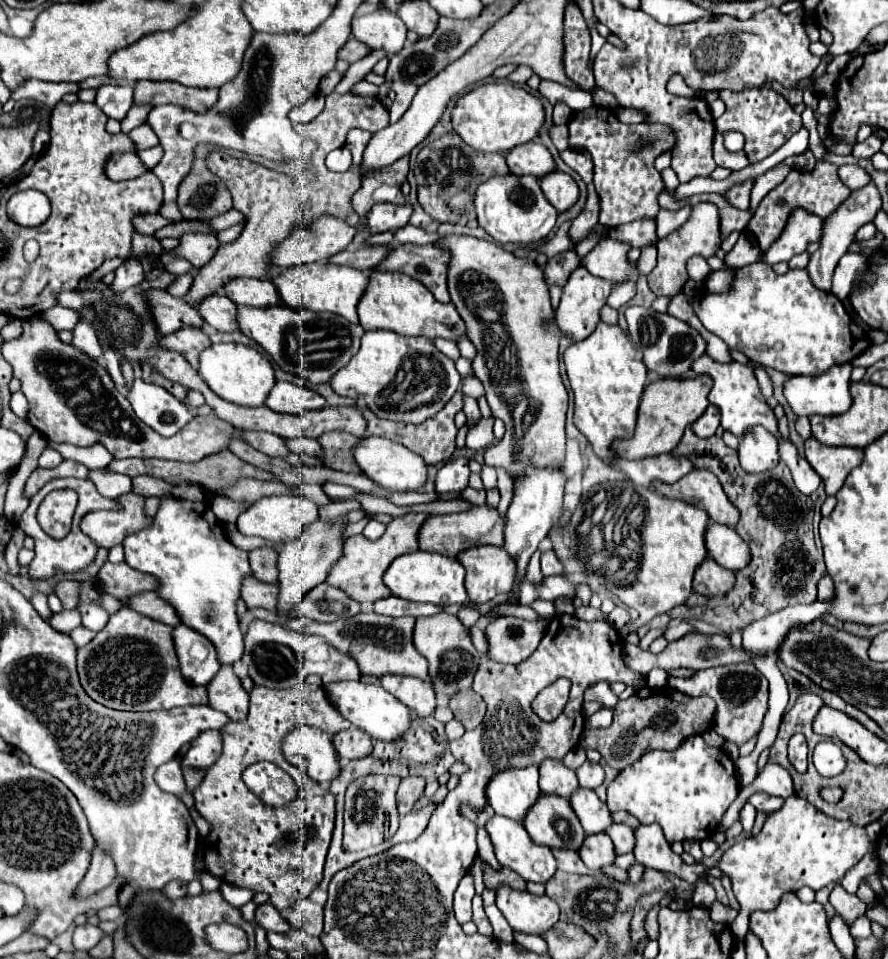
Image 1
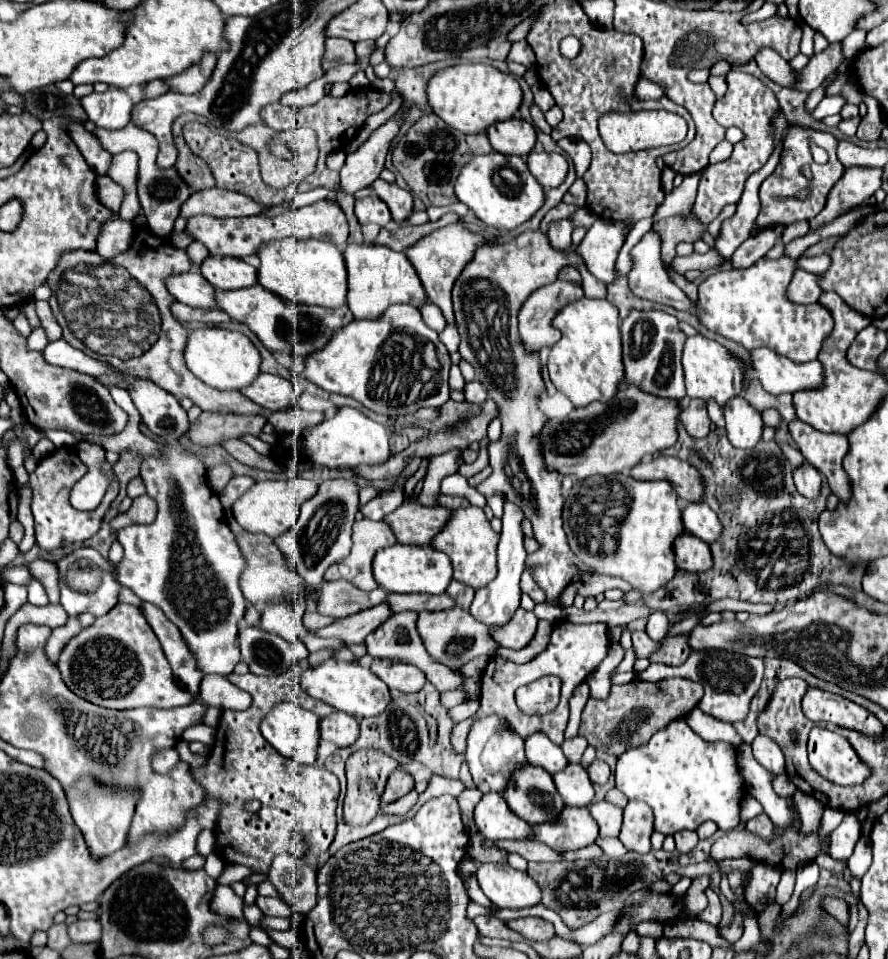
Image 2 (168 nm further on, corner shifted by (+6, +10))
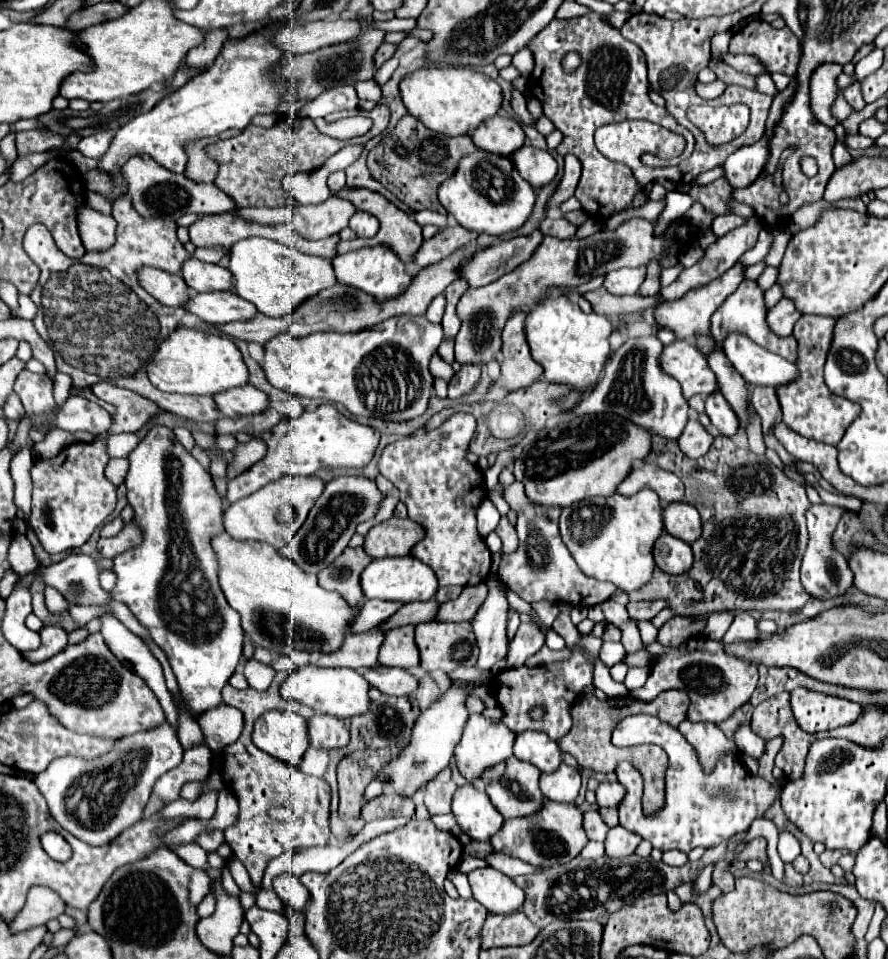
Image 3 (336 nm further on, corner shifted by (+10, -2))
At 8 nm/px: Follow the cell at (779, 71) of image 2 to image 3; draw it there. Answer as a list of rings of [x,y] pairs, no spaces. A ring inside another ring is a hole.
[[[725,54],[723,60],[725,60],[725,64],[733,66],[735,70],[745,72],[745,74],[749,74],[749,76],[753,76],[753,78],[757,78],[757,76],[761,76],[761,74],[767,74],[767,68],[765,68],[763,62],[759,62],[755,56],[747,56],[747,54],[741,54],[741,56]]]

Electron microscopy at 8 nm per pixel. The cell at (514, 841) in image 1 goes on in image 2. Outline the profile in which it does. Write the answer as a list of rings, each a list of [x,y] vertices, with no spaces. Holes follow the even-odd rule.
[[[483,794],[475,806],[475,824],[489,840],[525,840],[531,828],[517,818],[501,794]]]

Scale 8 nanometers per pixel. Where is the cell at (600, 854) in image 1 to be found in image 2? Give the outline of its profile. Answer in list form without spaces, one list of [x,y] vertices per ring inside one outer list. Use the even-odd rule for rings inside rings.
[[[565,806],[563,814],[553,824],[531,826],[533,842],[543,842],[555,852],[585,848],[597,838],[597,822],[591,818],[587,808]]]

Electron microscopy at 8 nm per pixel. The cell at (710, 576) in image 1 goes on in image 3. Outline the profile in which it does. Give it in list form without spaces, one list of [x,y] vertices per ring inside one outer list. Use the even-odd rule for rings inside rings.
[[[663,534],[655,542],[653,554],[655,554],[657,568],[667,574],[687,574],[695,562],[691,546],[685,542],[679,542],[679,538],[671,534]]]

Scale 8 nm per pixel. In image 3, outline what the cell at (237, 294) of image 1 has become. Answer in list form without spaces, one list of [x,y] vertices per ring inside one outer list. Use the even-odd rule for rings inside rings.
[[[195,258],[183,266],[183,280],[195,292],[231,292],[233,274],[219,264],[205,264]]]

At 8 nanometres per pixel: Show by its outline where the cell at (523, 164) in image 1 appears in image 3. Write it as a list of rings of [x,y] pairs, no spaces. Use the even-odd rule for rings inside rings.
[[[499,114],[483,122],[483,126],[477,126],[471,138],[477,148],[499,156],[513,156],[525,144],[523,128],[515,120]]]

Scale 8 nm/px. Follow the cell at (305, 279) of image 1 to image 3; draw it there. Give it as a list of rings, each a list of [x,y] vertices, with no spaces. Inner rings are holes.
[[[245,238],[231,248],[229,270],[235,278],[235,294],[253,302],[261,314],[287,316],[293,308],[337,284],[333,266],[327,258],[303,254],[267,238]]]

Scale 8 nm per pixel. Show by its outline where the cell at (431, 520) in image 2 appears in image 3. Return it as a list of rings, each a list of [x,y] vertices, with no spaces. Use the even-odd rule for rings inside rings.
[[[393,516],[387,522],[381,522],[379,526],[373,526],[369,530],[363,548],[373,558],[407,556],[411,554],[411,548],[423,538],[425,538],[423,526],[409,518]]]

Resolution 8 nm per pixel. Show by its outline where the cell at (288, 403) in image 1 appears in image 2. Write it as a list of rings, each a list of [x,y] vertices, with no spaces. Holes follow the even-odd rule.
[[[259,374],[251,386],[243,388],[241,394],[247,396],[251,402],[259,404],[261,408],[265,408],[267,412],[275,412],[275,410],[287,410],[291,406],[295,388],[289,380],[281,376]]]

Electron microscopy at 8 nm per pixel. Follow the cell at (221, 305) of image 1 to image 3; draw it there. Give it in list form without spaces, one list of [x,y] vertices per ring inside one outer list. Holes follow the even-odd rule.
[[[141,268],[139,282],[153,298],[157,298],[165,306],[179,308],[189,300],[189,286],[183,282],[183,278],[165,270]]]

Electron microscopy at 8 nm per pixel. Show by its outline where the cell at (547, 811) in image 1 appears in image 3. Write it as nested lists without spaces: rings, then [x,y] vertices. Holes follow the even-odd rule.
[[[509,758],[507,762],[501,762],[499,766],[487,770],[487,778],[483,778],[483,784],[491,798],[491,804],[499,810],[503,818],[521,818],[539,812],[545,804],[543,792],[539,788],[539,776],[541,776],[539,768],[527,762],[519,762],[517,758]]]

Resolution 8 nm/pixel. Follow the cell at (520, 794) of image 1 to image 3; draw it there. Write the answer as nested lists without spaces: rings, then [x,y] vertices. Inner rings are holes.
[[[471,714],[463,732],[461,742],[455,746],[455,762],[459,772],[469,780],[479,780],[485,770],[493,768],[499,762],[505,762],[513,756],[513,744],[515,744],[515,732],[511,732],[503,722],[493,722],[483,718],[481,714]]]

